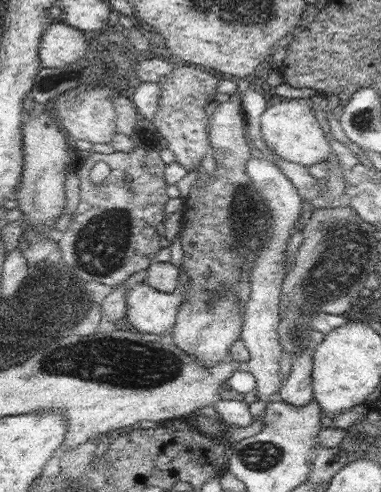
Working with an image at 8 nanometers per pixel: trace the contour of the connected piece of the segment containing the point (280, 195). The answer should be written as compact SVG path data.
M252 154L246 168L253 185L271 209L271 226L269 226L269 238L265 240L265 248L261 250L261 254L255 260L255 266L251 270L251 295L243 316L241 339L250 352L247 365L256 380L257 398L263 402L272 402L277 399L282 386L279 362L281 362L283 352L277 327L280 325L279 319L281 318L279 316L279 298L286 275L284 250L286 250L293 232L305 220L305 215L301 210L303 200L289 177L281 171L281 167L269 159L258 159Z

